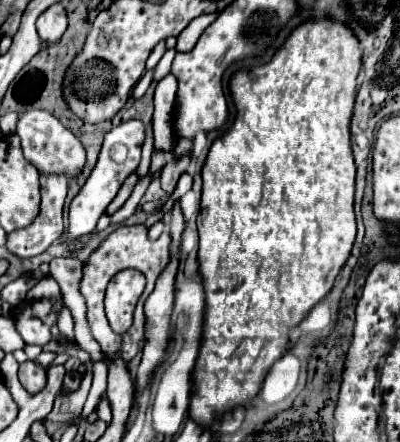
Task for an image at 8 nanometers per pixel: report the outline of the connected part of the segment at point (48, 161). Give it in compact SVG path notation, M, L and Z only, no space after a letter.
M25 111L17 121L17 135L21 137L25 157L43 173L65 173L69 177L77 175L85 163L85 149L81 141L67 131L57 117L47 111Z

